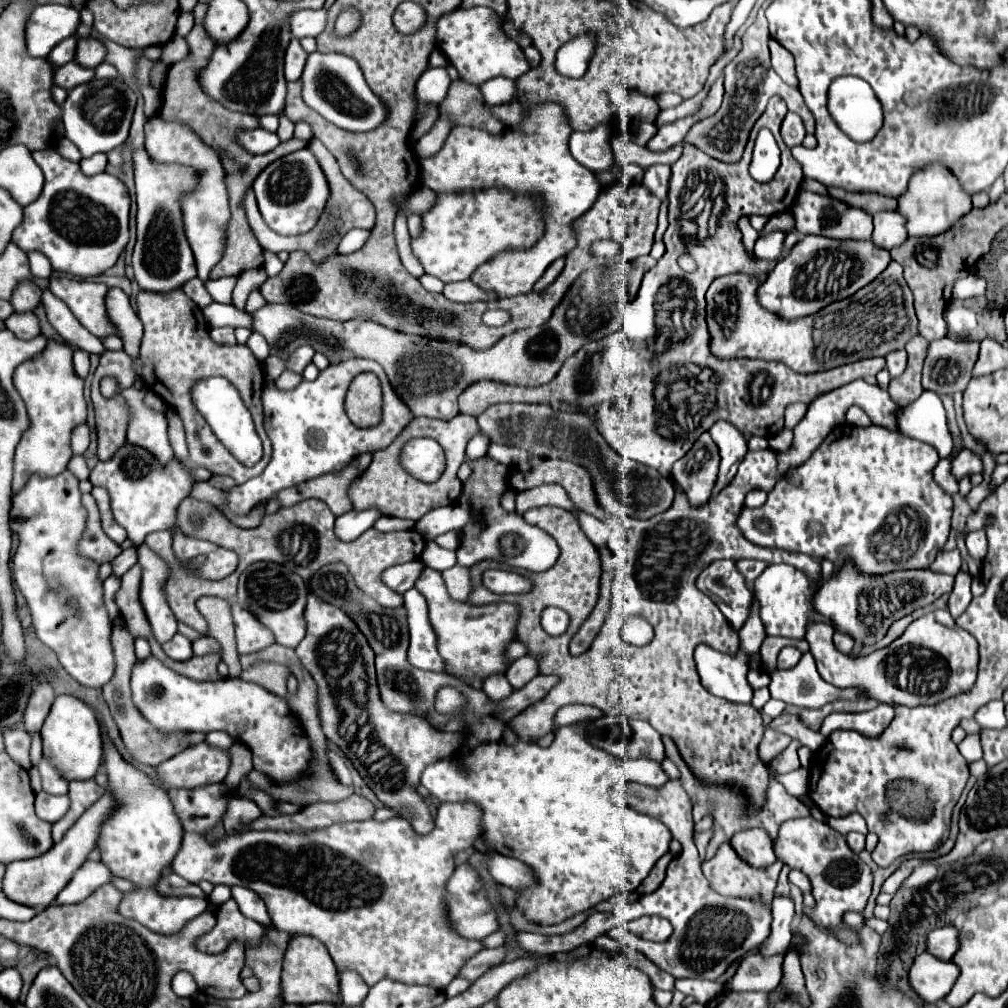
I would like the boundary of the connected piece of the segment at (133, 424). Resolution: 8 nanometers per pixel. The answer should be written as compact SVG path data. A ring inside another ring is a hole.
M140 381L134 387L124 391L124 397L132 407L128 441L130 445L142 445L142 449L150 449L150 453L154 453L154 457L158 457L158 461L166 465L166 461L174 457L166 435L166 417L164 413L152 411L142 403L144 393L146 389Z

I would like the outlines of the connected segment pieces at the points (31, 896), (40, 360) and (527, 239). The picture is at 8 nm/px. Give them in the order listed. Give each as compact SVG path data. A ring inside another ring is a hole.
M106 791L100 801L96 801L66 833L66 837L60 843L54 843L50 851L46 851L42 857L26 859L26 861L12 861L6 865L6 875L2 881L2 893L20 905L32 907L32 909L46 909L56 901L56 895L68 885L70 877L76 873L76 869L86 861L86 855L96 847L96 839L100 833L102 821L110 815L114 807L112 795Z
M48 339L46 349L42 349L42 353L34 355L30 361L24 361L14 371L14 387L24 399L30 425L16 447L12 493L24 487L24 483L32 473L40 473L42 477L52 477L62 473L72 457L70 451L72 429L86 423L84 379L78 377L72 367L70 345Z
M488 189L488 191L474 191L474 193L440 193L438 203L432 207L430 213L422 215L424 231L422 237L412 239L412 249L420 259L426 273L438 277L442 283L464 281L470 279L474 269L484 261L492 259L496 253L506 249L526 249L534 245L542 235L542 217L538 213L538 201L528 197L516 197L506 189Z

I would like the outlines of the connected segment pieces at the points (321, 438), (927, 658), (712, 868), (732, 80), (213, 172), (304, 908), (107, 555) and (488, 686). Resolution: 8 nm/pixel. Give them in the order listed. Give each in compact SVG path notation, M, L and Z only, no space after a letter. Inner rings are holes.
M358 357L340 365L332 365L320 371L316 381L302 381L290 391L278 389L272 381L266 381L262 389L262 407L264 429L272 441L272 459L258 477L224 491L226 501L230 501L230 509L234 509L234 513L246 513L246 509L252 509L258 501L272 497L280 489L308 481L322 473L338 471L362 451L378 451L386 447L402 431L402 427L412 421L410 411L392 391L382 367L376 361ZM364 371L372 371L382 383L382 419L374 427L360 429L348 419L344 411L344 397L352 379Z
M932 611L916 619L894 643L870 655L850 659L832 643L828 623L810 621L806 625L806 641L816 659L818 673L834 687L860 687L866 697L880 703L900 705L932 705L952 695L968 691L976 683L978 643L970 633L958 627L948 611Z
M722 843L712 859L702 861L702 873L704 873L704 877L710 883L710 887L716 893L720 893L724 897L752 899L752 901L758 901L762 905L770 905L772 903L780 869L782 869L782 861L776 861L774 865L768 865L766 869L754 869L754 867L746 865L746 861L742 861L738 857L738 853L734 853L734 847L730 843Z
M760 11L758 19L754 21L752 27L748 27L748 31L742 37L742 51L734 57L734 61L726 67L726 77L724 77L724 101L718 109L718 113L714 113L714 117L708 117L700 123L696 123L688 135L684 137L684 141L668 151L662 153L648 153L648 165L652 163L668 163L672 165L680 153L682 153L682 145L684 143L692 143L698 149L702 149L704 153L726 161L726 163L734 163L740 159L742 149L744 149L744 137L750 135L750 129L754 125L754 121L764 113L766 103L770 101L770 97L780 95L786 103L788 109L798 113L806 125L808 133L814 133L814 117L808 111L808 107L804 105L804 99L800 95L800 91L796 87L786 85L770 67L770 53L768 53L768 41L770 41L770 33L768 33L768 25L766 25L766 17Z
M150 117L146 121L144 129L146 129L146 145L144 147L152 161L168 163L168 165L178 163L178 165L194 167L194 171L198 171L198 189L194 189L194 193L188 193L186 197L182 197L182 221L186 225L186 239L190 241L192 253L196 257L198 277L202 281L206 281L210 269L222 257L226 223L230 219L228 193L224 187L224 169L222 169L220 157L214 149L204 145L194 131L190 131L188 127L184 127L180 123L166 123L160 117Z
M442 803L438 807L438 819L436 819L436 827L432 833L428 835L416 835L410 827L410 823L402 817L392 817L388 821L352 821L352 823L338 823L320 831L312 831L312 833L282 833L282 831L248 831L248 833L240 833L240 835L224 835L222 839L210 843L206 837L198 835L198 833L186 833L182 847L172 863L172 871L178 873L180 877L184 877L190 883L200 883L200 881L210 881L212 885L226 885L226 887L248 887L254 893L258 893L262 897L262 901L268 907L268 913L272 917L272 923L276 929L286 931L290 935L310 935L316 937L318 941L322 941L332 957L332 961L336 963L338 971L356 971L364 983L368 987L372 987L374 983L390 977L394 981L402 981L402 983L416 983L416 985L428 985L434 989L444 989L460 971L460 967L482 949L480 941L468 941L460 935L456 935L450 925L448 925L448 917L446 917L446 907L444 907L444 885L450 879L452 871L454 871L454 853L472 847L474 841L480 835L480 809L474 803Z
M90 493L82 495L84 507L88 511L88 519L86 519L86 529L82 533L82 539L78 543L78 553L82 557L88 557L92 561L98 563L108 563L114 557L118 557L122 553L122 547L116 545L100 527L100 515L98 515L98 507L96 501Z
M494 673L494 675L490 675L486 681L484 681L484 693L490 697L490 699L494 699L494 701L498 701L498 699L504 699L504 697L508 697L514 689L512 689L512 685L508 683L508 679L502 675L502 673Z

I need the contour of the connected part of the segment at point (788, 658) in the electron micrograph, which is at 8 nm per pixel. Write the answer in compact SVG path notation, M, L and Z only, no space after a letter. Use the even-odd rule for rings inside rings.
M784 647L778 653L778 667L794 667L800 661L800 651L796 647Z

